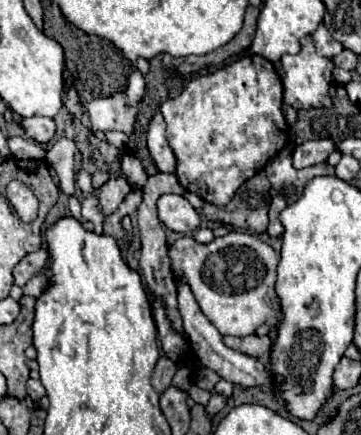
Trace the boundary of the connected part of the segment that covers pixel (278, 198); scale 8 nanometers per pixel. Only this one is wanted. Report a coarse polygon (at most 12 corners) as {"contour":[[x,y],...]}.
{"contour":[[289,148],[267,168],[271,182],[271,238],[283,234],[279,212],[291,206],[315,176],[331,176],[327,162],[295,170]]}

